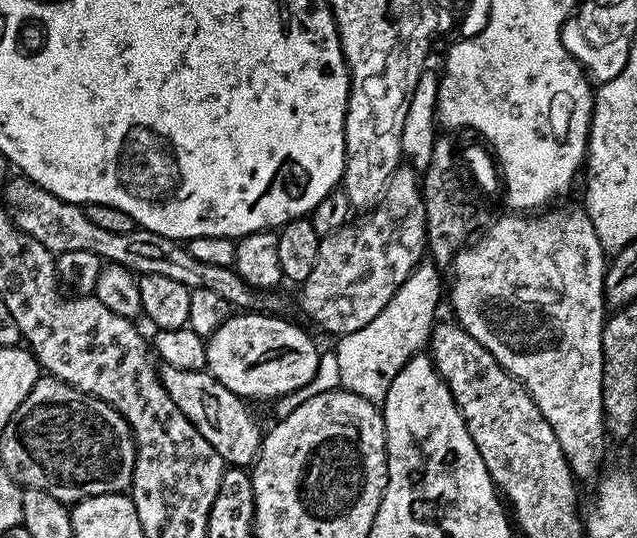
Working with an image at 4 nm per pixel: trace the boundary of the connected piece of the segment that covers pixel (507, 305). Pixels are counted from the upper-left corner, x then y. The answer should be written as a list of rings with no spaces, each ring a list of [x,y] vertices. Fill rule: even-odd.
[[[582,206],[567,207],[564,211],[551,210],[547,209],[542,213],[532,214],[535,215],[532,219],[526,219],[523,216],[526,214],[523,213],[503,215],[488,229],[487,235],[481,236],[479,240],[476,238],[470,245],[463,246],[455,255],[455,262],[449,267],[449,271],[455,274],[451,283],[449,279],[449,299],[451,295],[451,307],[455,310],[456,316],[454,315],[454,318],[459,326],[464,327],[531,394],[537,409],[541,409],[541,417],[545,417],[545,421],[549,421],[549,429],[553,429],[553,433],[567,458],[569,469],[575,474],[576,480],[592,479],[595,481],[600,478],[601,472],[599,470],[603,467],[603,457],[607,453],[607,443],[609,444],[603,425],[603,354],[601,353],[601,333],[605,322],[605,300],[603,297],[605,252],[601,241],[597,241],[593,221],[589,221],[586,210]]]

